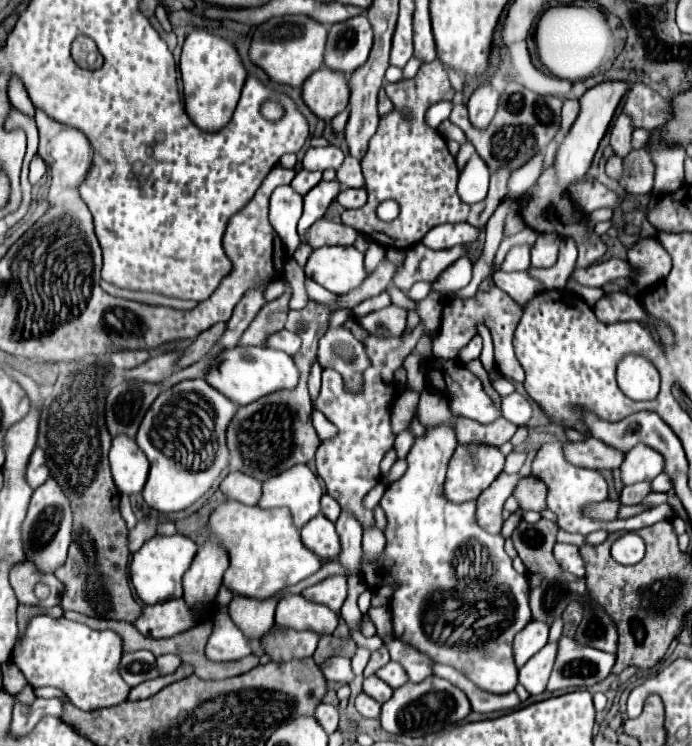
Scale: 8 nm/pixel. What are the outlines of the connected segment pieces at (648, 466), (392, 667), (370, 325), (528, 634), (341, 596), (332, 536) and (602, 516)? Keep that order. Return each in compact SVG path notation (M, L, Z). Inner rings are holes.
M638 444L626 454L622 462L622 482L628 486L644 480L654 480L662 472L664 464L666 462L660 452L646 444Z
M388 662L384 668L380 668L376 672L378 678L382 678L386 684L390 684L392 688L400 688L408 682L408 674L406 670L402 668L402 664L396 664L396 662Z
M390 304L388 308L356 318L356 322L368 334L374 334L380 338L396 338L396 336L402 336L406 328L406 318L408 318L406 308Z
M532 620L524 630L520 630L514 638L514 662L516 666L524 666L536 652L540 652L548 642L550 626L546 622Z
M330 576L302 592L312 602L322 602L328 608L340 612L340 606L344 604L348 596L348 578L346 576Z
M318 514L314 520L310 520L310 524L306 524L306 528L300 530L300 534L302 542L322 560L334 560L340 556L340 536L326 516Z
M604 500L602 504L594 504L594 508L590 508L590 516L598 516L598 520L612 520L618 518L618 510L620 510L622 502L620 500Z

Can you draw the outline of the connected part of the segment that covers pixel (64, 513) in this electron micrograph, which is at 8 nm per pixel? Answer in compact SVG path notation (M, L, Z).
M50 478L40 488L34 490L26 520L22 524L22 544L24 544L26 560L34 562L38 572L54 574L66 562L66 554L70 546L70 532L72 532L70 504L66 504L66 496L62 496L62 490Z

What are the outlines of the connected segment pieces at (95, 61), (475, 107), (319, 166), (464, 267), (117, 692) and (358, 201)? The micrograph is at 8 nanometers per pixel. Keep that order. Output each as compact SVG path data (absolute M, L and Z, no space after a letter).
M78 38L72 44L72 58L76 64L88 64L88 70L102 66L102 54L90 38Z
M492 84L480 86L472 94L472 98L468 102L468 114L470 114L470 122L474 124L474 128L486 130L490 126L496 110L498 110L498 100L500 100L500 94Z
M326 146L326 148L308 148L304 160L302 160L302 166L306 170L320 171L338 170L344 162L344 152L336 146Z
M458 260L458 264L452 264L450 268L446 268L446 272L442 272L442 276L438 276L438 280L434 282L434 290L442 294L468 286L472 280L472 268L472 260Z
M40 614L30 620L24 638L12 652L12 662L34 688L60 688L80 710L98 710L124 702L129 694L130 687L119 673L122 648L122 636L112 630L98 632L86 628L86 624L70 622L64 616L52 618Z
M346 188L346 192L342 192L342 196L338 196L338 202L344 206L344 208L362 208L366 204L366 190L364 188Z

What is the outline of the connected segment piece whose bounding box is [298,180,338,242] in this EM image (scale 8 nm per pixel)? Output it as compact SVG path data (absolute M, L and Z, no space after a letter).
M320 182L318 186L314 186L306 196L304 196L304 214L298 222L298 234L302 238L302 242L306 242L306 232L310 230L310 226L320 220L326 212L326 208L330 206L330 200L334 200L334 196L338 194L338 182Z

